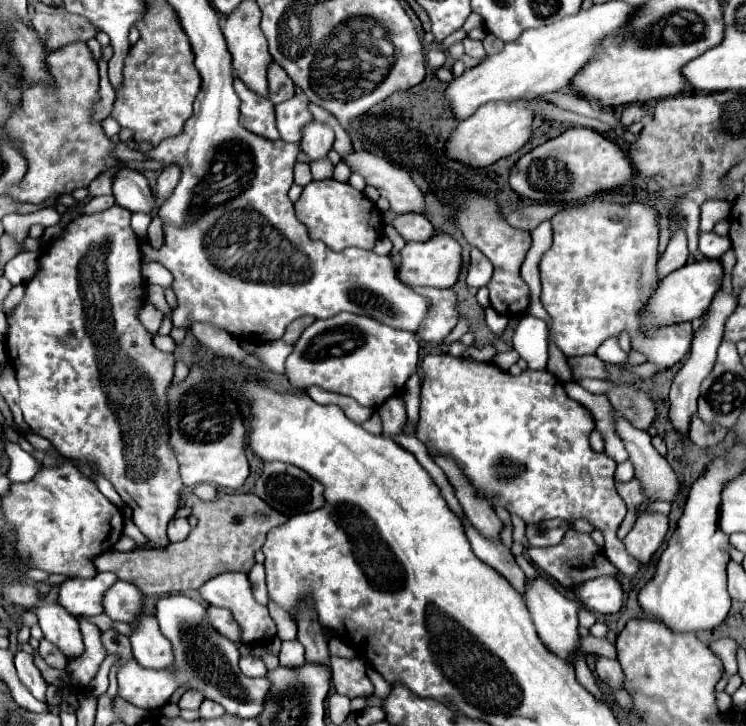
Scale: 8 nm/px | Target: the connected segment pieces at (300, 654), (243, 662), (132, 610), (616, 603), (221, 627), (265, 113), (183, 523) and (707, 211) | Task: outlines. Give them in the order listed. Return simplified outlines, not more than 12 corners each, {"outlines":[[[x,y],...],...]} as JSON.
{"outlines":[[[298,640],[282,642],[280,666],[306,664],[304,646]],[[252,656],[240,658],[240,670],[244,676],[262,678],[266,666]],[[118,580],[102,604],[114,622],[132,624],[144,610],[144,594]],[[612,576],[586,580],[574,594],[588,610],[616,614],[624,602]],[[208,606],[206,620],[232,642],[240,628],[226,608]],[[238,78],[240,124],[266,140],[278,140],[274,104]],[[174,518],[168,524],[168,540],[180,542],[190,534],[186,518]],[[712,200],[700,205],[699,233],[728,219],[730,204]]]}

